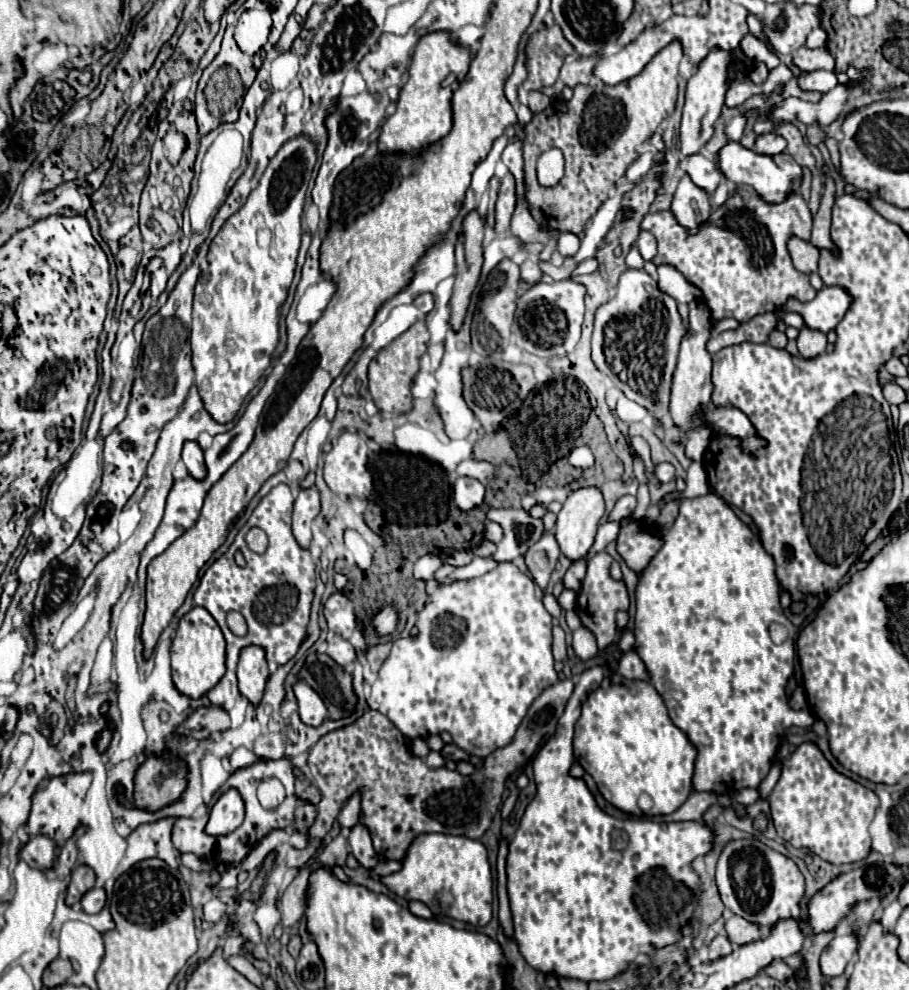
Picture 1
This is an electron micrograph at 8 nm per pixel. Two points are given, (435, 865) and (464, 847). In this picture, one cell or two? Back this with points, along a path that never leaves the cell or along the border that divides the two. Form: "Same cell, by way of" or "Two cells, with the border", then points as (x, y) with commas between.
Same cell, by way of (443, 856), (463, 862)

